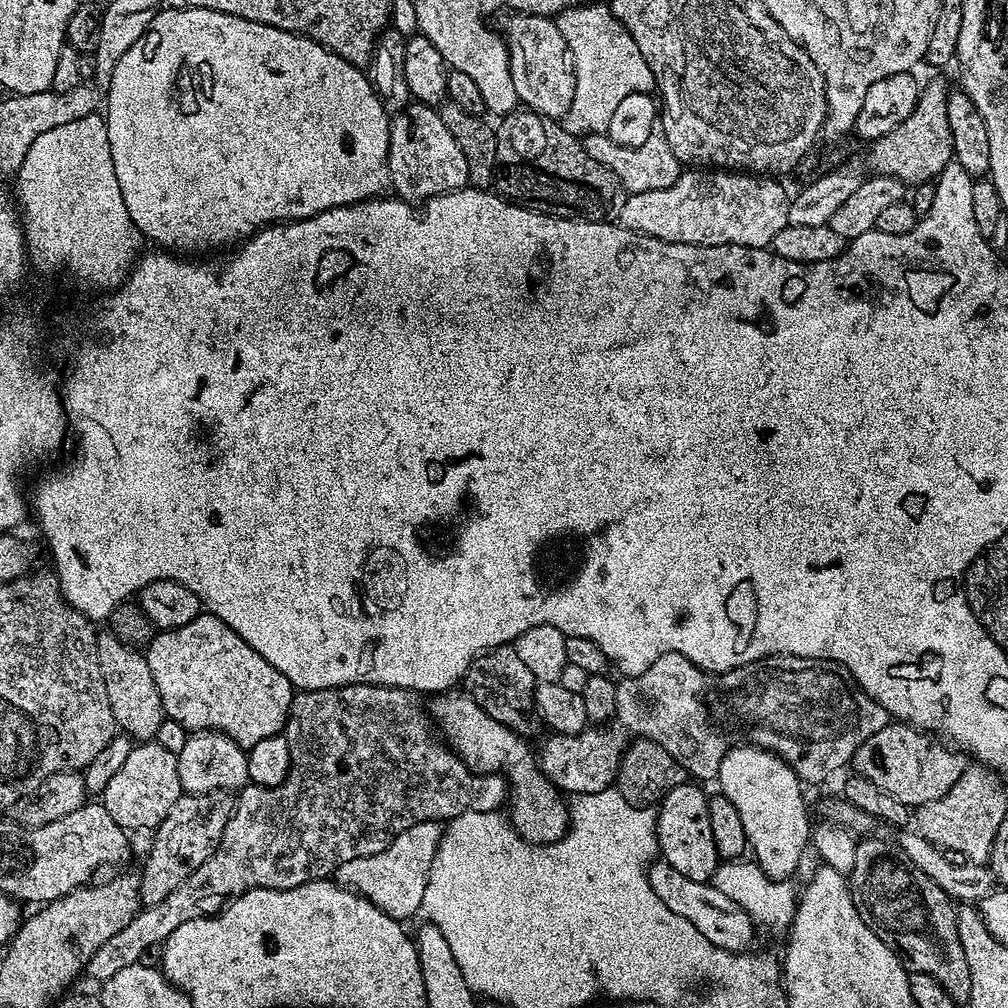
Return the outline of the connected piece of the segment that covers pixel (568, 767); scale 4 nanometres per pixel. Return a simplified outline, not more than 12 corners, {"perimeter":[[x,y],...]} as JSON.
{"perimeter":[[605,727],[551,735],[540,768],[565,793],[615,783],[632,728]]}

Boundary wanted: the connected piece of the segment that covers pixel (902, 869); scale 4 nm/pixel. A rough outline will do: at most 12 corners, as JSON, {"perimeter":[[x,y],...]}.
{"perimeter":[[895,843],[856,845],[856,908],[958,1002],[956,904]]}

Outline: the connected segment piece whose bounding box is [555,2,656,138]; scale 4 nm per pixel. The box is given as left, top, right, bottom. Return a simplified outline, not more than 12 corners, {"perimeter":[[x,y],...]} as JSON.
{"perimeter":[[577,2],[555,21],[576,71],[562,127],[607,133],[654,74],[607,3]]}

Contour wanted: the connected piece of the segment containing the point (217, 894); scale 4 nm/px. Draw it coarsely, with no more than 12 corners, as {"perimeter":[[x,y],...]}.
{"perimeter":[[300,690],[290,774],[90,958],[97,982],[250,890],[495,812],[417,693]]}

